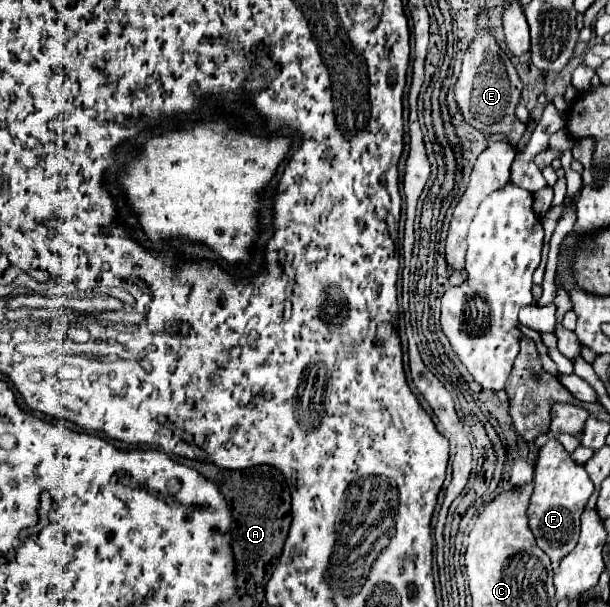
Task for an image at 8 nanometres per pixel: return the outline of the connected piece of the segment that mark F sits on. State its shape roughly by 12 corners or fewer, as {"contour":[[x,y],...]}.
{"contour":[[558,440],[538,454],[528,506],[536,544],[556,566],[578,544],[592,492]]}

